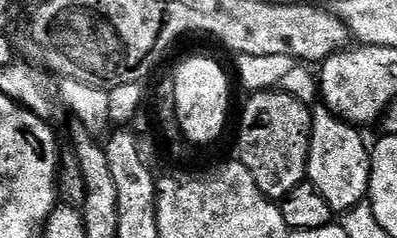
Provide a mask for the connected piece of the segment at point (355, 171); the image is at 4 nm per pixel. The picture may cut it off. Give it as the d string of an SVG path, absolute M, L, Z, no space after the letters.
M323 104L310 113L308 170L306 177L327 200L334 213L345 214L368 197L372 155L360 132L348 121L335 116Z

